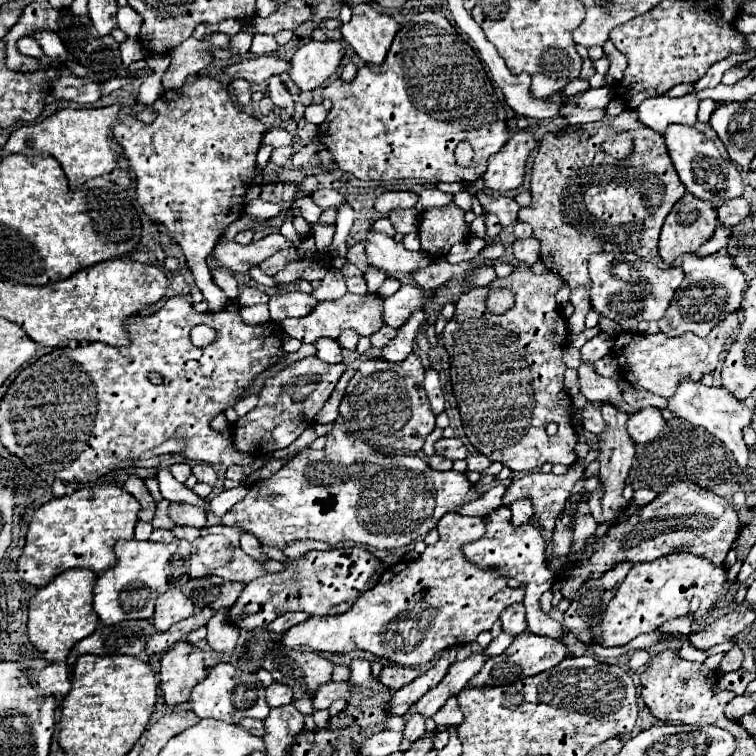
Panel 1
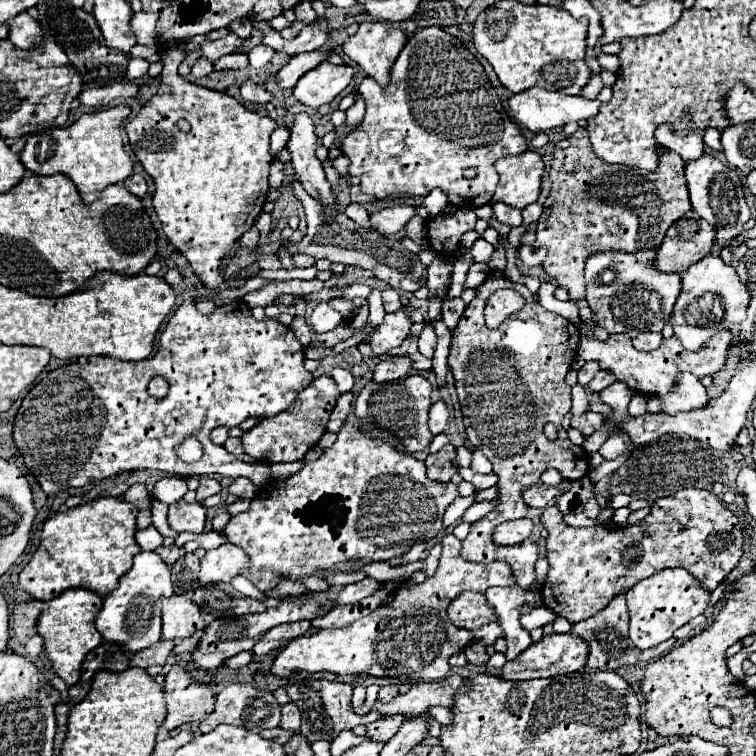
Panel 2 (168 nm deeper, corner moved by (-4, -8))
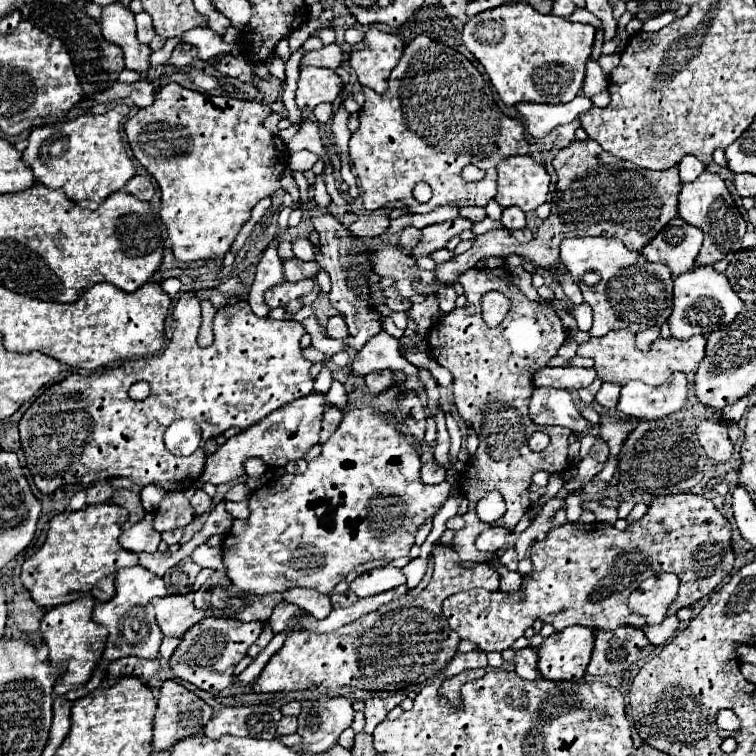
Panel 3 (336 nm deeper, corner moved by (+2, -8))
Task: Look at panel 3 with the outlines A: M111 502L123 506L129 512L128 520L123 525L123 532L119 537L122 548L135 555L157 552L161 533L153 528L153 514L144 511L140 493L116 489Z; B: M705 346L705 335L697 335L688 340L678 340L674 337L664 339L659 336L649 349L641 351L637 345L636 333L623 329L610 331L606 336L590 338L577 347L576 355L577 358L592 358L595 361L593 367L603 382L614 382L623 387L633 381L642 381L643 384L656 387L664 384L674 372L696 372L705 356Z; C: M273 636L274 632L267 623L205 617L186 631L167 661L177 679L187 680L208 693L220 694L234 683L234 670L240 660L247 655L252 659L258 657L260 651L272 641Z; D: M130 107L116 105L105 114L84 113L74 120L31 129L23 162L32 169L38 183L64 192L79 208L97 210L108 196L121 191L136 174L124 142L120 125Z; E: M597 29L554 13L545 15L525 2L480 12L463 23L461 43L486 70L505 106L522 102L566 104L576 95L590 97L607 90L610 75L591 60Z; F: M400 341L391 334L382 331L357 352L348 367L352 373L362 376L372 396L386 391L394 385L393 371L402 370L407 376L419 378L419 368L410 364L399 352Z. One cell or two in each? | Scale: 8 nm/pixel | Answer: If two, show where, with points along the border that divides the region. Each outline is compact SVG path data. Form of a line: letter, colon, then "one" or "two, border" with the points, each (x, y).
A: two, border (147, 513), (138, 521), (123, 529)
B: one
C: two, border (265, 623), (261, 628), (259, 636), (249, 646), (247, 654)
D: one
E: two, border (589, 58), (585, 64), (581, 88), (582, 93)
F: two, border (392, 371), (389, 369), (374, 371), (363, 377)

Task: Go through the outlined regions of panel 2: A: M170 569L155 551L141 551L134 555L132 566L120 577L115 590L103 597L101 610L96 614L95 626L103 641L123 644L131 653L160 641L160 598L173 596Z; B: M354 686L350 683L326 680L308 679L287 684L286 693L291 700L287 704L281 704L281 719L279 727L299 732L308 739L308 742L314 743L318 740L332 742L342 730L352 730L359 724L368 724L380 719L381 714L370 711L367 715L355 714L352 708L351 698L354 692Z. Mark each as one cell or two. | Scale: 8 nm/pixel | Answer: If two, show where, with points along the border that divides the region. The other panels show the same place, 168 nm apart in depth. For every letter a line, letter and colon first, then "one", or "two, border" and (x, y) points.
A: one
B: two, border (291, 702), (295, 703), (300, 713), (298, 731)

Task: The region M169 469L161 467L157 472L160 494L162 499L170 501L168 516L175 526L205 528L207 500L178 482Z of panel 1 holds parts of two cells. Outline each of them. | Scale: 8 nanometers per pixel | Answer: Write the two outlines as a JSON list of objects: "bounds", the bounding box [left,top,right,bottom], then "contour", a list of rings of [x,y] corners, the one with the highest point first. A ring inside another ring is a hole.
[{"bounds":[157,467,207,509],"contour":[[[161,467],[157,472],[160,494],[170,502],[187,502],[207,509],[207,500],[200,498],[197,494],[178,482],[169,469]]]},{"bounds":[168,502,206,528],"contour":[[[170,502],[168,516],[175,526],[205,528],[206,510],[205,508],[192,505],[187,502]]]}]

